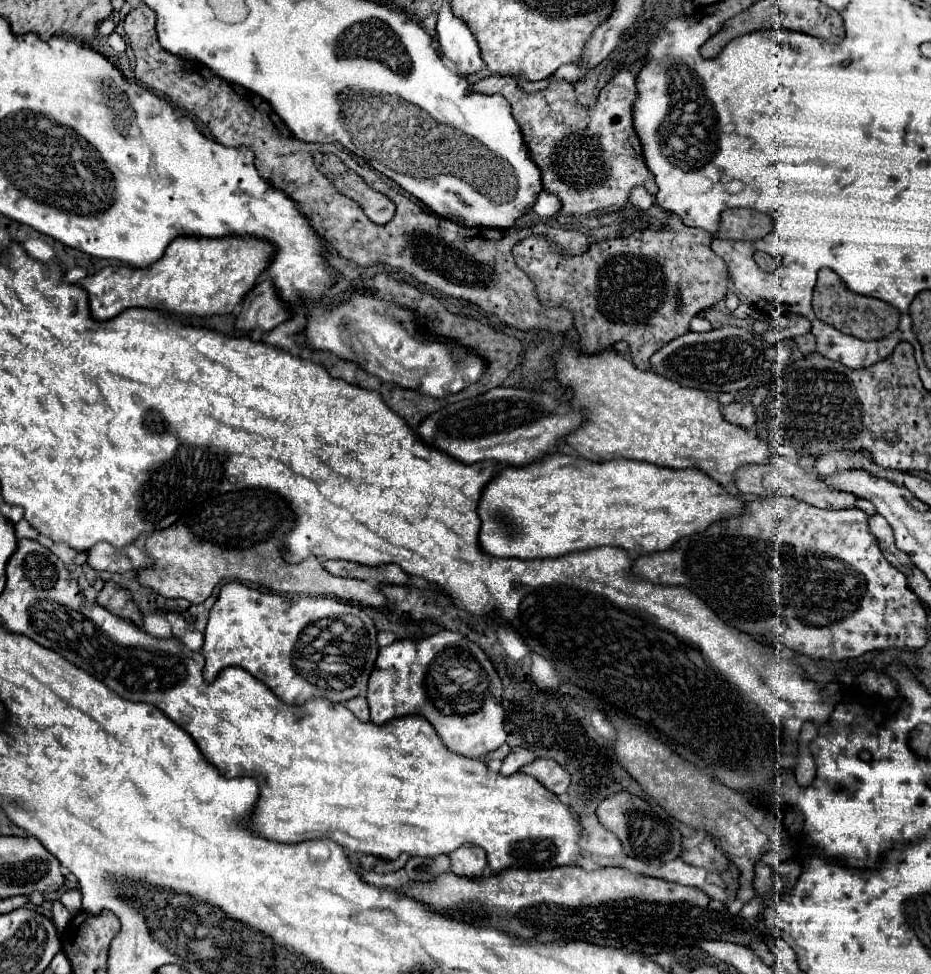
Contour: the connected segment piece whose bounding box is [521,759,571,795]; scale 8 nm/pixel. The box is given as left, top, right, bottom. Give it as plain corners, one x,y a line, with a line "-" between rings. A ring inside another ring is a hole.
535,759
531,765
525,765
521,771
535,777
541,785
545,785
555,795
567,793
571,783
571,775
553,759

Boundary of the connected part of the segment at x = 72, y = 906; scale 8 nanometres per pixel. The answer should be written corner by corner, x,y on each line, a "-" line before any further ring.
67,889
67,891
59,897
59,901
69,909
71,915
77,913
77,911
81,911
81,893
79,893
79,889

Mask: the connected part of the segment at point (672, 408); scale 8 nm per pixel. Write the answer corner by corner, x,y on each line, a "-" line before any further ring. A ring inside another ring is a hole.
569,349
561,351
557,363
557,379
563,385
575,389
573,405
585,413
585,425
575,433
565,437
565,441
577,449
577,453
589,461
609,461
609,459
633,459
647,461
659,467
671,469
699,469
719,485
727,487
735,481
735,471
745,465
765,465
771,461
773,451
757,435
751,435
747,429
733,425
723,419
719,401
709,397
699,389
687,389
665,377
659,377
653,371
639,371
631,361
617,355
613,349
607,349
599,355
583,355
573,353

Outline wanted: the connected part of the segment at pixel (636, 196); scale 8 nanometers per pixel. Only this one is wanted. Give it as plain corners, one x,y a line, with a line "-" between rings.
637,187
637,189
633,189
633,193
631,193
631,201
633,201
633,205
639,207
639,209
649,209
649,207
653,205
653,195
649,195
643,187

